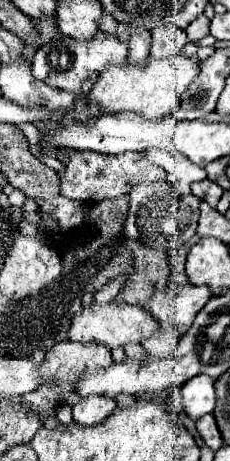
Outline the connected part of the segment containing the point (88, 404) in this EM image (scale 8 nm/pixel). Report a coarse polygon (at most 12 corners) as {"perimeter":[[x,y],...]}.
{"perimeter":[[102,395],[82,397],[72,407],[74,421],[98,425],[116,409],[116,401]]}

